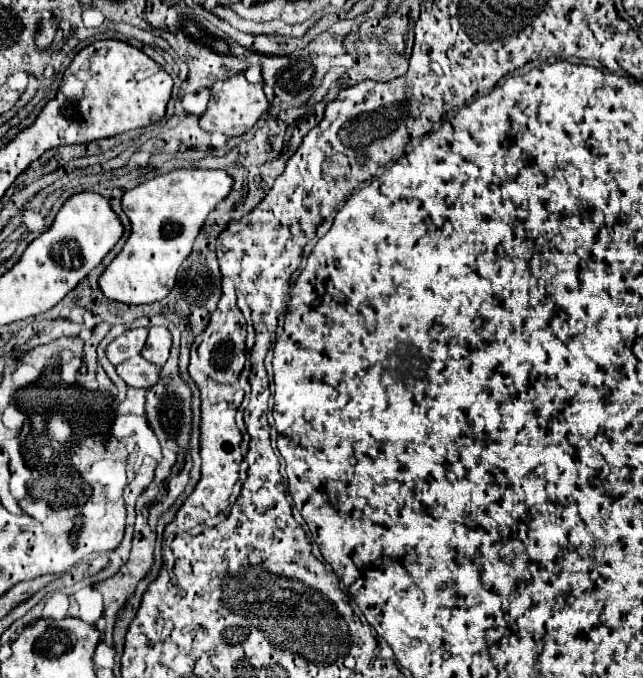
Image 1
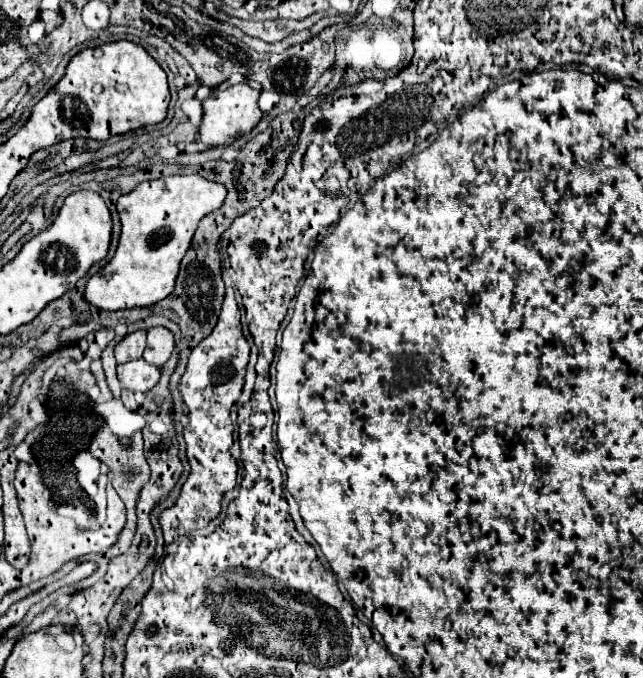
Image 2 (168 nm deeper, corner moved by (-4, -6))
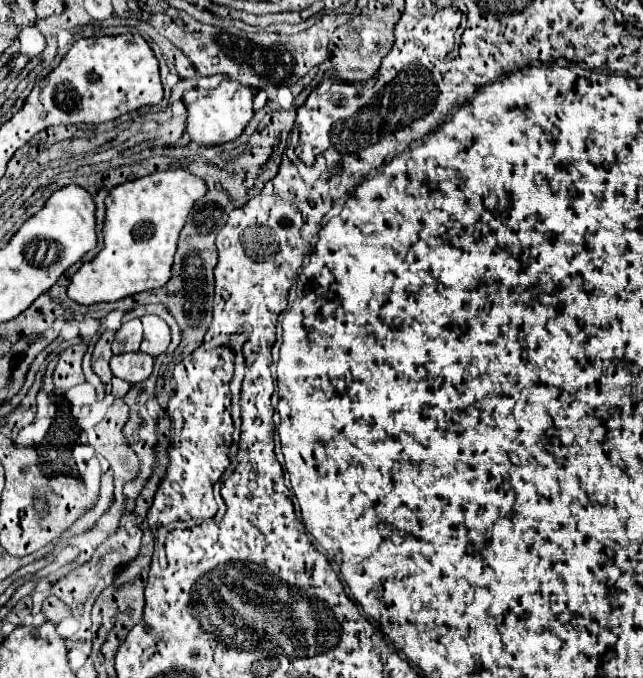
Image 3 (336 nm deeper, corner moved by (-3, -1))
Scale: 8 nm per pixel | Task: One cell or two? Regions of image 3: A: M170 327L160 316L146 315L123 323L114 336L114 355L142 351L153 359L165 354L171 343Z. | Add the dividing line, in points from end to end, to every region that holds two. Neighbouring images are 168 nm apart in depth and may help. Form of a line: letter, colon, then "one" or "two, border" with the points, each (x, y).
A: two, border (141, 319), (143, 333), (139, 345), (140, 350)

